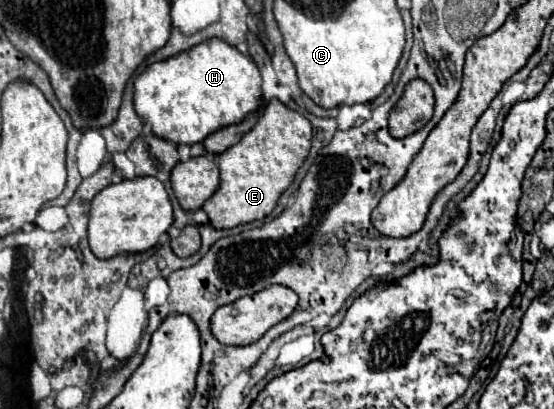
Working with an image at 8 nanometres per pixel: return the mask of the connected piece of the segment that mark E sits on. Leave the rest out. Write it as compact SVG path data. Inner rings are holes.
M278 99L266 103L260 119L224 155L218 155L220 187L204 203L204 211L214 229L232 229L268 217L278 205L280 195L290 187L298 169L304 165L312 141L312 125L298 111L288 109Z

